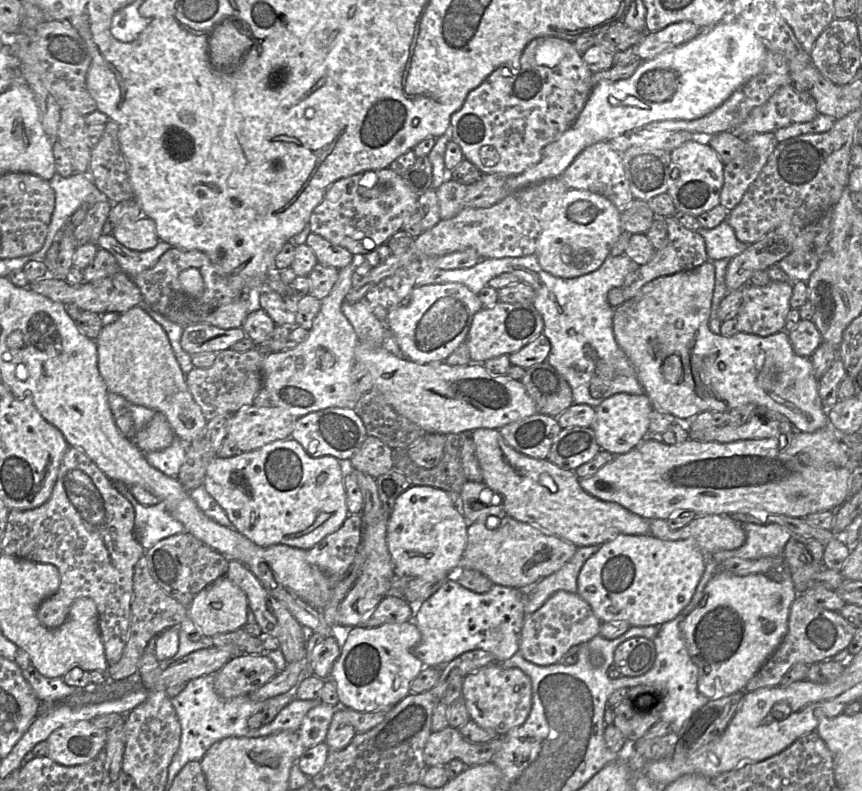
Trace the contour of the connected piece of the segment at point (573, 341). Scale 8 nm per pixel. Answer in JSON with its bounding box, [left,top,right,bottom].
[422,254,645,408]

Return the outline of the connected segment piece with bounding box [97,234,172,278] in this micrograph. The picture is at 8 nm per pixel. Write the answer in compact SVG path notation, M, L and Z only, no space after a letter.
M102 234L97 241L97 246L111 253L119 263L122 271L131 278L154 267L160 257L172 247L166 242L159 241L150 250L134 251L120 244L112 234Z

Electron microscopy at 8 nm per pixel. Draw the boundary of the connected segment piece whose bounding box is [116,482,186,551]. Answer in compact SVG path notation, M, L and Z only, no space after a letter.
M117 482L116 489L129 500L135 510L134 536L146 551L163 539L186 532L184 525L166 510L163 502L152 506L144 506L132 496L129 487L124 482Z

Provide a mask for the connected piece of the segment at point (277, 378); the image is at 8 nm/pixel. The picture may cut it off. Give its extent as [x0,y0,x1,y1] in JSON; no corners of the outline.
[263,262,360,418]

